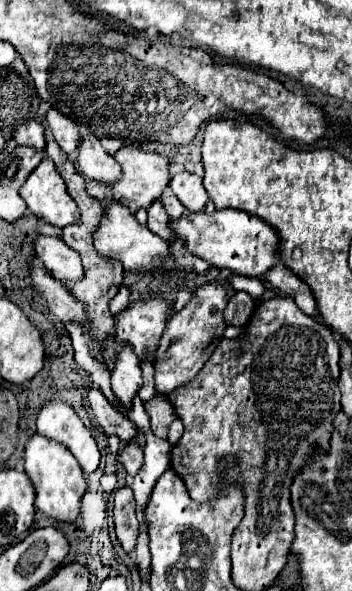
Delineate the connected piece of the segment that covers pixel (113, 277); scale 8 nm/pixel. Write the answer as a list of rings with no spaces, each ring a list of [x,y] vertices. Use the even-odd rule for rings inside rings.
[[[43,122],[45,130],[47,130],[47,156],[55,162],[57,166],[57,172],[61,174],[61,178],[65,180],[67,184],[67,190],[71,194],[71,198],[77,202],[79,210],[81,210],[81,218],[75,222],[75,226],[67,226],[63,228],[63,242],[67,246],[71,246],[75,252],[79,252],[81,260],[83,260],[83,268],[85,268],[85,274],[83,274],[83,280],[75,282],[73,286],[69,286],[69,292],[85,306],[85,322],[65,322],[65,330],[69,332],[69,338],[73,342],[73,348],[75,348],[75,364],[79,364],[91,378],[91,382],[103,392],[103,396],[107,396],[107,400],[111,400],[111,404],[115,404],[115,408],[119,408],[125,416],[127,416],[127,410],[119,404],[119,400],[115,398],[115,392],[111,388],[111,372],[107,368],[107,362],[105,362],[105,346],[111,344],[115,340],[115,322],[113,322],[113,316],[109,312],[109,302],[111,298],[119,292],[121,284],[123,284],[123,266],[119,266],[119,262],[113,262],[113,260],[107,260],[107,258],[101,258],[93,246],[93,238],[91,238],[91,232],[93,228],[97,226],[99,222],[99,216],[101,216],[101,206],[99,206],[99,200],[91,198],[85,190],[85,178],[77,172],[75,164],[67,160],[67,154],[57,146],[53,134],[49,132],[47,124]],[[91,344],[97,344],[99,346],[99,354],[93,356],[91,354]]]

